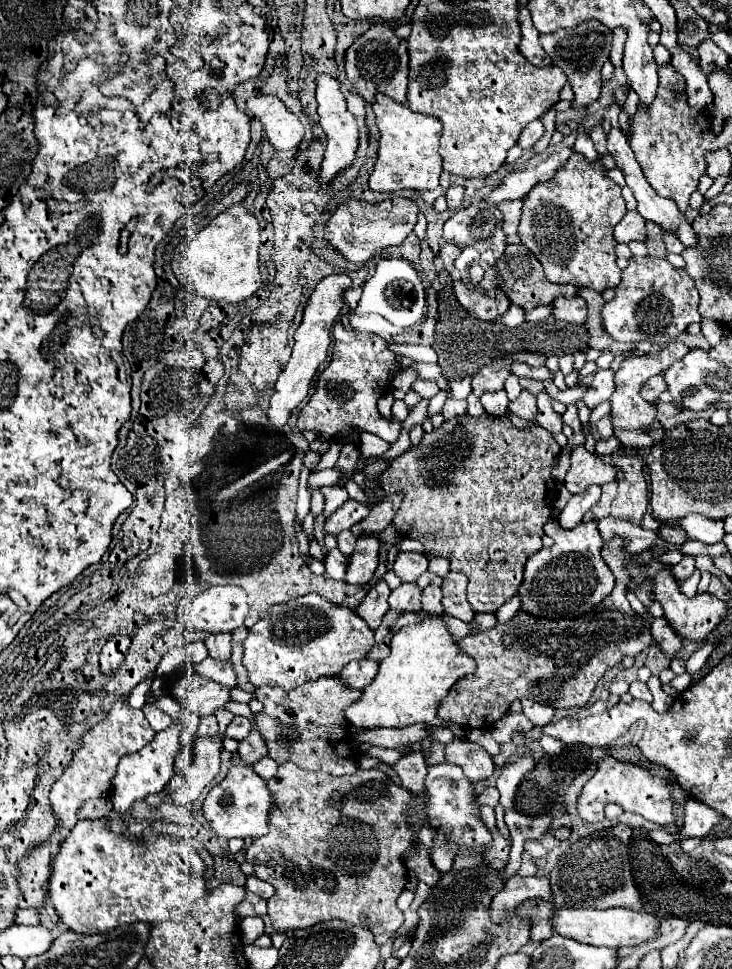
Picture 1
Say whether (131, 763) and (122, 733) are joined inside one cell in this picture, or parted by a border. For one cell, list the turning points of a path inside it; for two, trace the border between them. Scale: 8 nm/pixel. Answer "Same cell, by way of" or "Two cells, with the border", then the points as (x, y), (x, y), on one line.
Two cells, with the border (110, 796), (118, 762), (120, 762), (122, 756), (145, 748), (154, 740), (157, 733)

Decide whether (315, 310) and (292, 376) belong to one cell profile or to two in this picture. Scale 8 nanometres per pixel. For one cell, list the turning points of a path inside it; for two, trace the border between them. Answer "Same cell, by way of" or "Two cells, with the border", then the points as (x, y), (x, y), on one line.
Same cell, by way of (304, 360)

